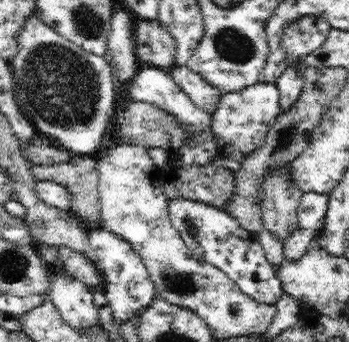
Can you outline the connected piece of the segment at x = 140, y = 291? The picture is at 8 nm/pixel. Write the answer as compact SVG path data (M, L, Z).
M103 228L90 229L87 233L90 246L96 250L98 267L104 272L105 280L108 282L107 290L104 292L108 300L107 305L112 309L115 320L121 323L130 321L156 298L154 283L150 280L148 268L129 242L118 237L116 233Z

